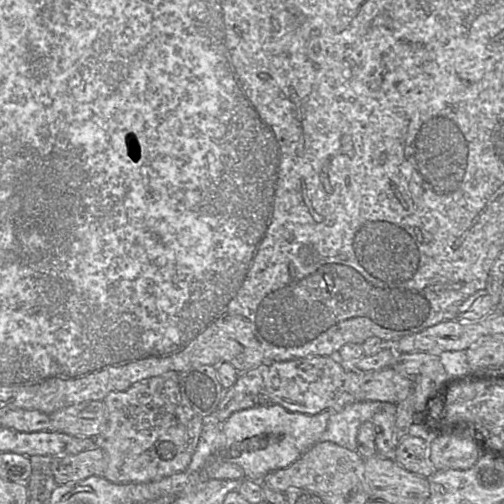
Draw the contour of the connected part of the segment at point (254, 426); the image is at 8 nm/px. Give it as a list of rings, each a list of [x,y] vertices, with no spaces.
[[[278,404],[236,411],[221,425],[224,445],[214,454],[214,459],[235,463],[243,469],[244,478],[260,481],[270,472],[287,468],[319,442],[331,415],[330,410],[315,415],[289,412]]]

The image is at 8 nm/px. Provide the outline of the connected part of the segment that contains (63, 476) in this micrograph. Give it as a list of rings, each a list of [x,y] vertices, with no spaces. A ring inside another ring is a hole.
[[[100,448],[77,454],[52,457],[51,474],[57,485],[78,482],[90,476],[103,476],[106,470],[106,455]]]

